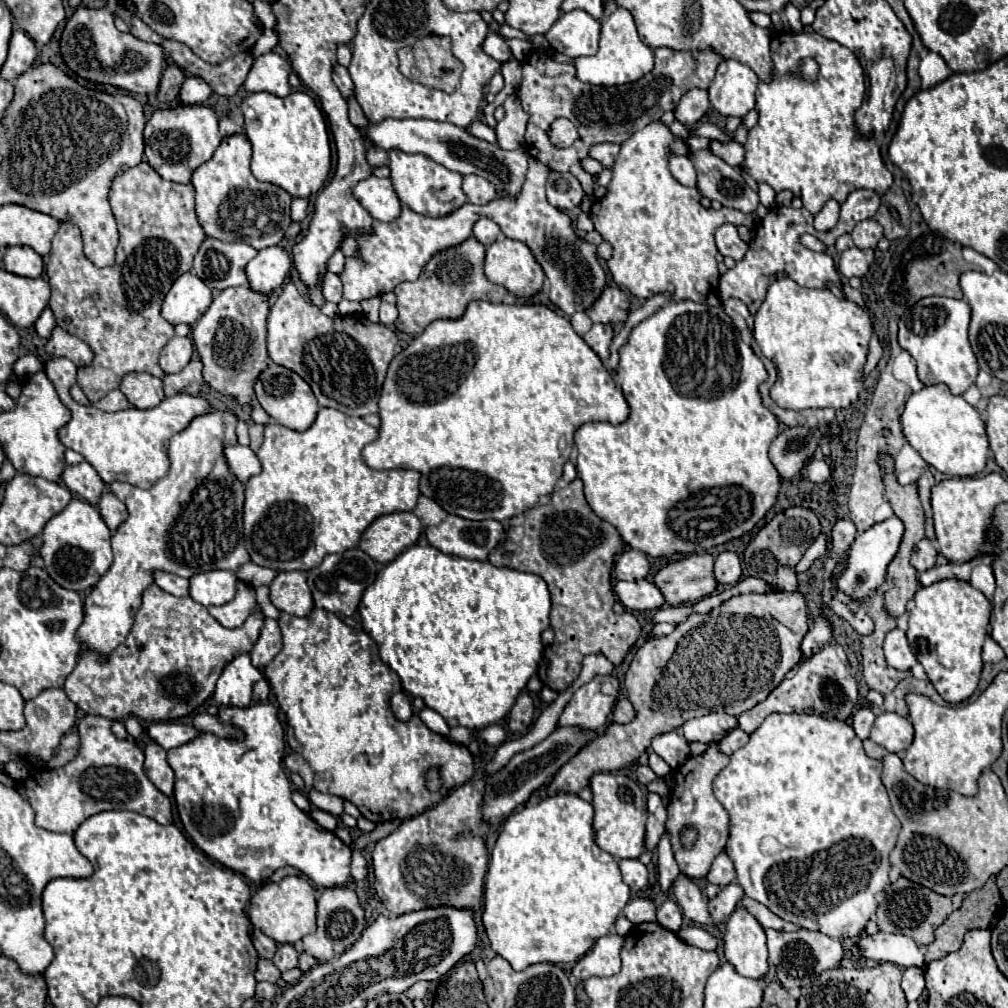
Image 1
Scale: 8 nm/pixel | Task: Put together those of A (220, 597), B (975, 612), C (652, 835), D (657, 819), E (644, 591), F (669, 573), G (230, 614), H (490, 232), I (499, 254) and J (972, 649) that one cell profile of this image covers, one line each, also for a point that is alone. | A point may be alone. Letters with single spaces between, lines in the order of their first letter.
A
B J
C D
E
F
G
H
I

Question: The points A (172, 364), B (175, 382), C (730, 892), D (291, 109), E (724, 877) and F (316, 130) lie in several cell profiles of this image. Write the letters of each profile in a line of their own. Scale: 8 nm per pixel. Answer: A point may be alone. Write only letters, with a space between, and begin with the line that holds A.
A
B
C
D F
E

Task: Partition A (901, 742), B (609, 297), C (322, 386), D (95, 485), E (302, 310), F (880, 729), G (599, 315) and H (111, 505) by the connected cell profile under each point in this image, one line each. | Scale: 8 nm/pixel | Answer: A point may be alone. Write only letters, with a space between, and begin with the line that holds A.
A F
B G
C E
D
H

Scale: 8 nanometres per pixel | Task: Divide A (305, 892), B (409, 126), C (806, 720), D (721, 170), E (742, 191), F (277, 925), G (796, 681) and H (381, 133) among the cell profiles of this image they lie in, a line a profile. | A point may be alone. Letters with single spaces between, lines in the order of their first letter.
A F
B H
C
D E
G

